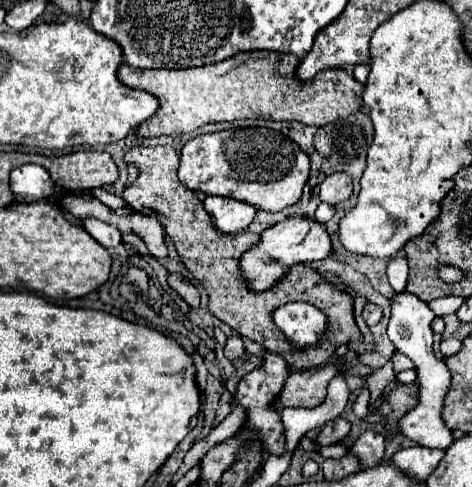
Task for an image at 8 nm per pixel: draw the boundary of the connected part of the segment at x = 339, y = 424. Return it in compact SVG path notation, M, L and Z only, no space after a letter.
M336 418L336 420L330 420L316 436L316 446L330 446L330 444L336 444L340 440L344 440L350 432L350 424L342 418Z

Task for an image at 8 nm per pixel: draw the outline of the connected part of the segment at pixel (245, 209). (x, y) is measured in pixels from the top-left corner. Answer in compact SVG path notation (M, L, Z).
M206 196L204 208L210 214L212 222L216 224L216 228L224 234L236 234L248 230L248 226L256 218L254 206L222 196Z

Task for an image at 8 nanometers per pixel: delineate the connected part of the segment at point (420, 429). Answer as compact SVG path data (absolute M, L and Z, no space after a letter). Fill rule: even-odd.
M410 292L394 294L390 306L392 306L392 316L388 322L388 336L394 342L396 350L406 354L416 364L416 374L418 374L416 384L420 384L418 404L412 410L408 410L402 418L398 418L398 432L408 440L416 442L418 446L446 450L454 438L452 432L448 432L448 426L444 426L442 422L442 406L444 406L444 394L448 394L448 386L452 382L452 374L448 366L442 360L438 360L432 352L432 338L434 338L432 320L436 318L436 314L428 308L428 304L424 304Z

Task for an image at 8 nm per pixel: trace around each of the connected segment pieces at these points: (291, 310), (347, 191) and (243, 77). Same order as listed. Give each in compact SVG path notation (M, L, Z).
M302 302L280 306L272 314L272 318L276 326L282 330L282 334L288 340L292 340L292 344L298 348L318 344L326 328L324 314L316 310L312 304L302 304Z
M332 172L320 184L320 200L326 204L340 204L352 196L352 178L344 172Z
M256 50L256 52L240 52L224 62L216 62L212 66L188 68L188 70L140 70L122 64L118 70L118 78L122 84L130 88L140 88L154 94L160 100L160 110L140 124L138 136L176 136L194 132L208 122L232 122L240 118L264 118L264 120L296 120L308 126L324 126L338 118L346 118L360 110L364 86L354 80L354 76L346 74L344 68L326 68L316 74L314 80L302 82L296 76L300 58L292 54Z

